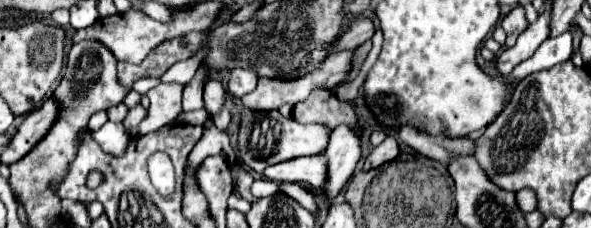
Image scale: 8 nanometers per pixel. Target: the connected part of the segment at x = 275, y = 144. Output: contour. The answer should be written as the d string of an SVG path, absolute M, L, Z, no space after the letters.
M242 106L240 110L240 130L238 130L238 158L254 172L262 172L264 166L286 162L298 156L314 156L326 150L330 130L322 124L298 124L292 118L284 118L278 110L250 110Z

